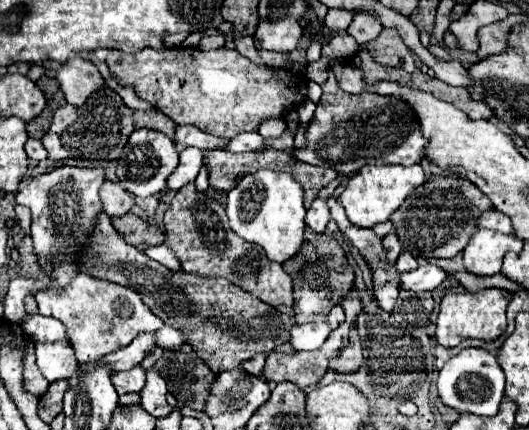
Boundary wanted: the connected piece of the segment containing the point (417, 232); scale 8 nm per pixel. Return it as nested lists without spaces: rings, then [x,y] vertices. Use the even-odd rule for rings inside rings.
[[[431,176],[425,184],[417,186],[413,194],[393,212],[393,226],[405,250],[413,256],[425,258],[453,258],[471,240],[477,230],[475,220],[493,204],[473,186],[473,182],[457,176]]]

